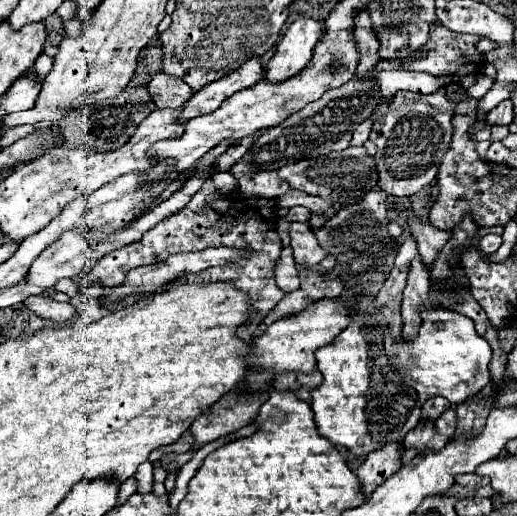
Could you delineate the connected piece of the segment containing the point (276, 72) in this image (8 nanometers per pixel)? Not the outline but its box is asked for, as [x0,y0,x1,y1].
[266,17,324,83]

